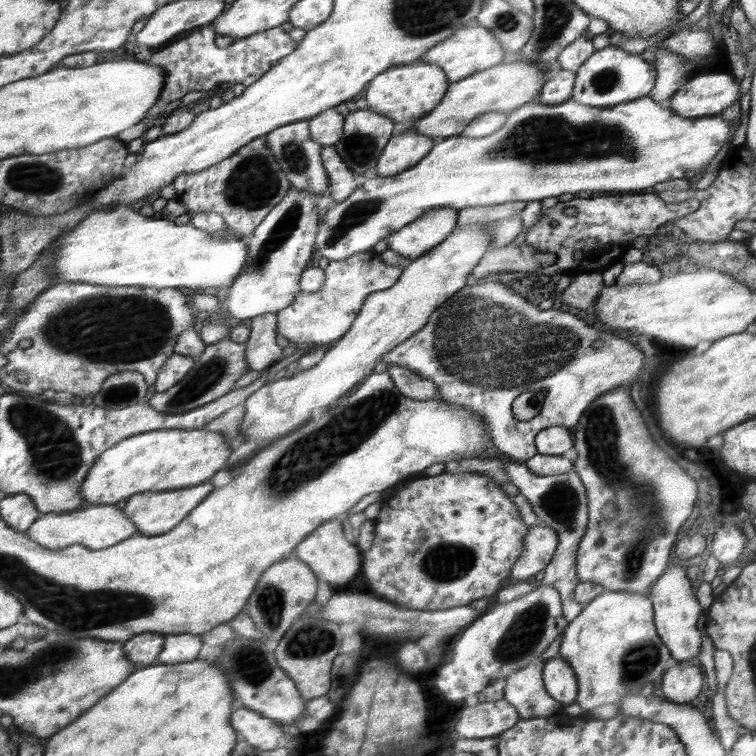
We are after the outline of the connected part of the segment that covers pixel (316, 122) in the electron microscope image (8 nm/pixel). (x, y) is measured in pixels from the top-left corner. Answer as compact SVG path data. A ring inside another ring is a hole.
M335 108L323 110L314 118L309 118L311 138L323 147L333 146L342 138L345 117Z

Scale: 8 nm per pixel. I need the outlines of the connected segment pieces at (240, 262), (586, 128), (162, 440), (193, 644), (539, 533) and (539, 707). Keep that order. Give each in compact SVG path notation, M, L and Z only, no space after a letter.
M115 206L92 213L74 230L57 239L55 282L89 282L108 286L152 286L154 288L210 288L234 284L247 262L249 241L232 230L208 232L188 224L176 224L166 217L146 218L132 207Z
M644 96L636 100L631 100L630 102L622 102L609 107L586 106L574 102L571 98L566 102L556 105L542 104L538 100L534 100L508 113L510 116L507 117L507 122L503 125L502 129L497 130L494 134L482 138L470 138L460 134L454 137L444 138L444 142L442 142L442 140L437 140L437 144L431 153L411 169L395 174L394 176L378 176L368 179L367 181L361 180L359 187L354 189L354 192L351 192L350 196L344 198L342 202L333 203L324 211L325 217L323 224L320 225L319 236L316 237L315 249L317 252L317 259L324 257L329 258L330 261L339 261L351 257L356 253L362 253L365 250L372 249L380 240L390 236L391 233L397 230L403 229L404 226L410 225L412 221L416 221L418 218L422 217L428 210L437 207L450 207L459 210L471 206L488 206L520 200L524 202L531 200L541 201L544 198L560 196L560 194L566 194L567 192L577 196L578 194L576 194L576 192L580 192L580 190L594 190L594 188L596 188L596 190L624 190L624 192L634 190L635 193L642 191L642 188L648 188L648 186L654 186L654 184L658 184L658 182L672 180L672 178L685 178L686 180L690 180L688 170L694 170L694 174L698 175L698 172L704 170L704 168L708 166L708 162L720 152L720 146L728 144L728 142L732 140L732 136L734 136L730 124L726 124L726 120L722 120L719 115L684 118L670 110L667 104L660 104L650 96Z
M162 429L127 438L107 450L84 482L89 505L125 504L141 493L187 489L210 480L230 456L221 432L201 429Z
M168 635L156 663L176 665L198 659L199 650L204 645L202 639L202 635Z
M532 525L526 536L524 554L521 554L514 564L510 583L526 581L530 576L537 576L540 570L544 570L551 562L551 558L558 548L559 535L555 530L547 526Z
M537 658L506 678L503 699L516 707L519 720L549 717L555 711L562 709L561 704L547 693L543 685L543 666L546 664L542 658Z

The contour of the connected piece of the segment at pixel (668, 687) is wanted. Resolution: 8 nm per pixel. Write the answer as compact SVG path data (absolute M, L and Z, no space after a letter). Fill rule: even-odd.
M681 660L666 670L661 682L660 694L663 698L680 704L694 700L704 686L702 672L690 660Z

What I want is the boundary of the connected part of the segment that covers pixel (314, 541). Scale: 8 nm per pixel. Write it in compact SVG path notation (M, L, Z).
M333 518L323 522L314 533L309 534L304 541L299 542L299 546L295 550L295 556L302 562L306 562L314 573L319 575L319 579L326 580L330 586L348 584L356 576L356 572L360 570L360 552L358 552L358 548L354 544L350 544L344 538L340 521L342 520Z

